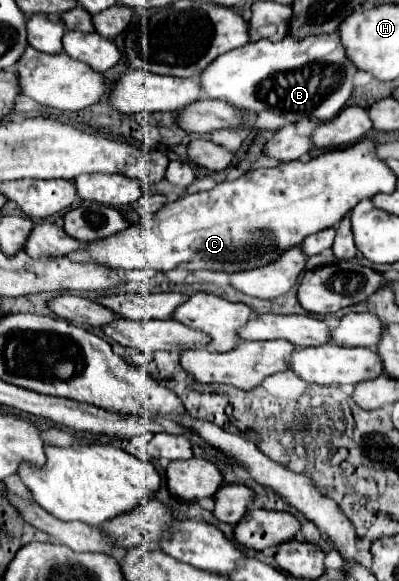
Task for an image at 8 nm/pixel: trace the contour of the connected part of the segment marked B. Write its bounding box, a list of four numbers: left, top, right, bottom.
[200,32,356,124]

